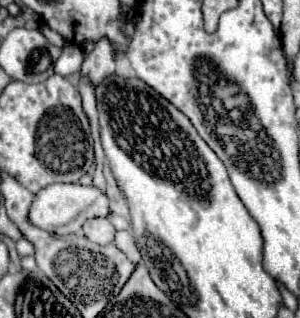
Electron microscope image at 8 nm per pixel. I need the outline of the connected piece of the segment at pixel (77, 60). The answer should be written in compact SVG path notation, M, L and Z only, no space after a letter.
M64 44L62 46L62 56L56 60L54 64L54 70L56 74L60 76L70 76L74 72L80 72L82 68L82 60L84 60L84 54L82 54L82 48L76 46L76 44Z

